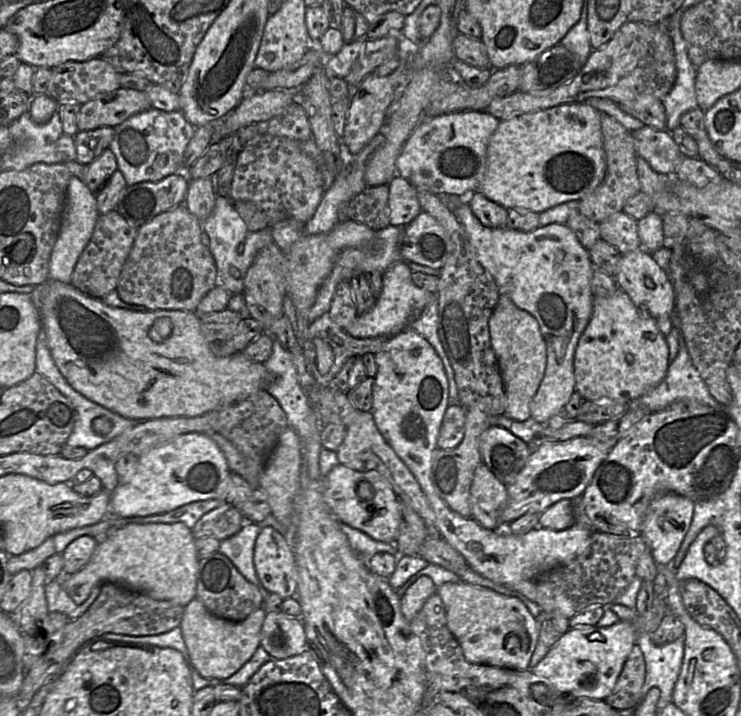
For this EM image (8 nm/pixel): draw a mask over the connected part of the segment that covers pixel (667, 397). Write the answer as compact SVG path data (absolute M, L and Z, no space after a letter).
M682 333L679 337L679 351L676 358L669 363L665 378L639 398L636 405L656 412L679 400L692 400L720 411L724 411L725 408L711 395L694 366Z

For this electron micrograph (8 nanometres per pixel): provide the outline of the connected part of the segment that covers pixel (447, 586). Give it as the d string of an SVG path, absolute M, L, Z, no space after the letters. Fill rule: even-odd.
M446 582L436 593L445 606L448 628L468 662L515 670L529 668L538 628L535 617L517 597L466 582Z

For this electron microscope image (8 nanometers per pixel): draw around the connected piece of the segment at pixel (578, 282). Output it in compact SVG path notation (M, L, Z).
M460 203L452 209L459 224L465 230L477 260L494 280L499 294L508 296L513 303L532 315L539 326L546 345L546 366L541 382L530 403L530 417L545 424L553 415L559 413L575 391L574 353L580 336L587 327L592 311L594 294L591 278L594 264L588 249L578 240L566 224L550 223L531 231L518 231L508 227L490 228L480 223L467 203Z

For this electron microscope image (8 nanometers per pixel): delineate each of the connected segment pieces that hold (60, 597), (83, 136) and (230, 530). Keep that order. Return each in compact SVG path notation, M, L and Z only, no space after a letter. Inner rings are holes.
M57 579L48 581L45 591L49 612L60 612L67 615L71 620L82 616L91 607L101 592L103 583L97 584L91 591L88 599L76 604L71 596L63 589L60 581Z
M100 127L95 130L78 132L74 136L76 161L88 166L106 149L114 137L114 128Z
M224 503L203 515L192 528L196 539L215 538L223 541L237 534L245 520L234 506Z

